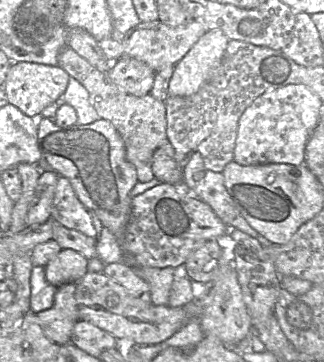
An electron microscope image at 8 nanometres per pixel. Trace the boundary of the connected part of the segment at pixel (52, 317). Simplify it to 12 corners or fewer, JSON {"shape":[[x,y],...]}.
{"shape":[[76,283],[58,287],[53,306],[36,315],[45,337],[70,342],[79,321]]}

